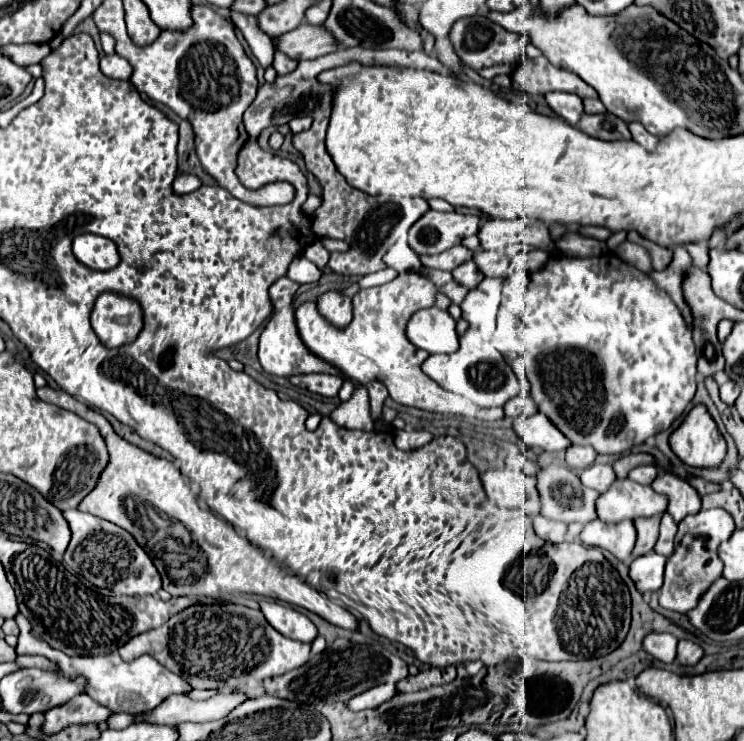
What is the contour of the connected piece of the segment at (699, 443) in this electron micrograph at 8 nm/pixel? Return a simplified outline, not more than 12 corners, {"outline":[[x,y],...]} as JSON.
{"outline":[[705,406],[669,438],[693,468],[719,468],[727,444]]}

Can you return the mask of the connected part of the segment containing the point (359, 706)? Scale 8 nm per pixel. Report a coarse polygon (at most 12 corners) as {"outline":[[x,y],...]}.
{"outline":[[381,684],[347,702],[349,710],[375,708],[391,700],[395,684]]}

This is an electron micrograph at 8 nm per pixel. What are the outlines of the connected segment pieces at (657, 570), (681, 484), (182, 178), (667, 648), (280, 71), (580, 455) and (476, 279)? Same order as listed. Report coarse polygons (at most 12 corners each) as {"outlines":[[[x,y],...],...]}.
{"outlines":[[[649,552],[629,566],[639,592],[663,586],[667,558]],[[673,474],[651,487],[675,522],[701,508],[697,490]],[[179,174],[173,182],[177,194],[193,192],[201,180],[193,174]],[[651,632],[643,646],[653,658],[673,662],[679,640],[669,632]],[[281,52],[275,54],[273,68],[277,76],[287,76],[297,62]],[[569,446],[567,466],[583,470],[591,466],[597,452],[591,446]],[[475,262],[453,270],[455,282],[475,290],[485,276]]]}

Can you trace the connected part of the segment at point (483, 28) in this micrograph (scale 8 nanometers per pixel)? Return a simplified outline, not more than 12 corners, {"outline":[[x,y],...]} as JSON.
{"outline":[[481,14],[457,20],[451,40],[473,70],[517,66],[529,44]]}

